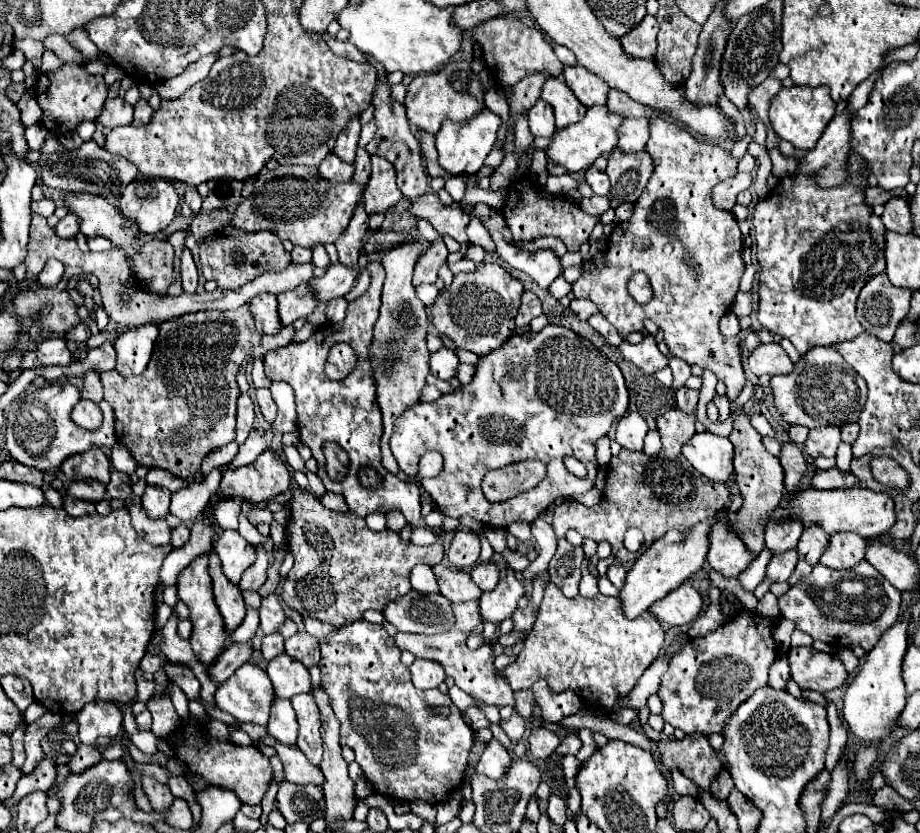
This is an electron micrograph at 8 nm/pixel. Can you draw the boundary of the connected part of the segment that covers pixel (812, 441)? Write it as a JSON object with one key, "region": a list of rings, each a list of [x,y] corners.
{"region":[[[814,428],[804,442],[804,454],[812,458],[836,456],[836,448],[840,442],[842,440],[838,428]]]}

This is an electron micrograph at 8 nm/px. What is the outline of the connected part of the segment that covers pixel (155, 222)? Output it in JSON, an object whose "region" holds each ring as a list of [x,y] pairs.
{"region":[[[154,180],[144,188],[144,182],[130,182],[120,198],[120,214],[132,220],[140,232],[156,234],[164,230],[176,216],[178,194],[168,180]]]}

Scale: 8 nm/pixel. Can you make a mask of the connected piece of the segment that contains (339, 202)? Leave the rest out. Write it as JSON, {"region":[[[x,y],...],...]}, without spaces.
{"region":[[[280,166],[276,170],[262,168],[254,180],[254,192],[232,214],[228,226],[246,232],[270,230],[280,240],[290,240],[296,246],[314,248],[322,242],[334,242],[348,226],[364,188],[352,182],[332,184],[320,180],[316,168],[310,166]]]}

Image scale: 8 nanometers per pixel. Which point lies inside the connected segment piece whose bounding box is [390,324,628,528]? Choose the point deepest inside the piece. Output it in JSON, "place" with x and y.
{"place":[544,395]}

